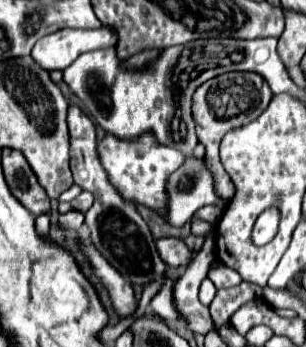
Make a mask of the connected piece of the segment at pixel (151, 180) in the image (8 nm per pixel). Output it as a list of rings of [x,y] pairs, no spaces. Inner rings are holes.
[[[151,133],[141,135],[141,139],[133,141],[121,141],[113,135],[105,135],[105,139],[99,141],[99,155],[105,171],[109,173],[111,183],[119,189],[119,193],[133,203],[141,203],[153,211],[157,211],[161,217],[165,213],[167,193],[165,193],[165,179],[185,163],[185,155],[181,151],[163,147],[157,143],[157,139]]]

